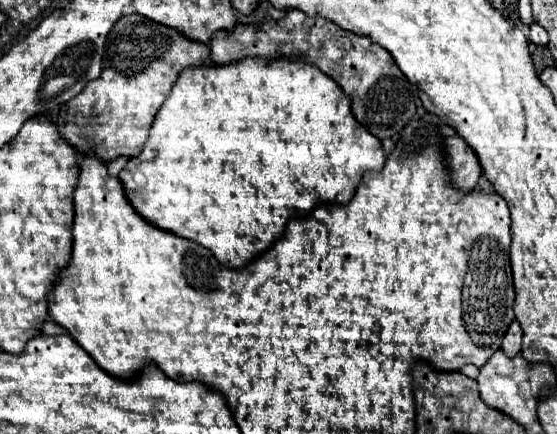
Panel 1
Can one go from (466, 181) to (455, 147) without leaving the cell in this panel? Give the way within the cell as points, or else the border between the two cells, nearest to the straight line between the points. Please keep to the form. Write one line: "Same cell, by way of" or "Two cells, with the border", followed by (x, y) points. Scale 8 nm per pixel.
Same cell, by way of (471, 177), (472, 164)

